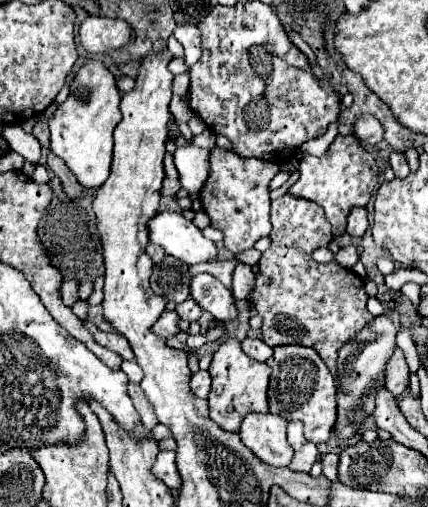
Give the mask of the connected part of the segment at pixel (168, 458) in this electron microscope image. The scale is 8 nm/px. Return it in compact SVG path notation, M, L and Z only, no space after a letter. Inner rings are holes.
M161 450L157 454L157 460L153 464L153 474L173 490L179 490L183 484L183 480L179 478L179 470L175 466L175 452L171 450Z

